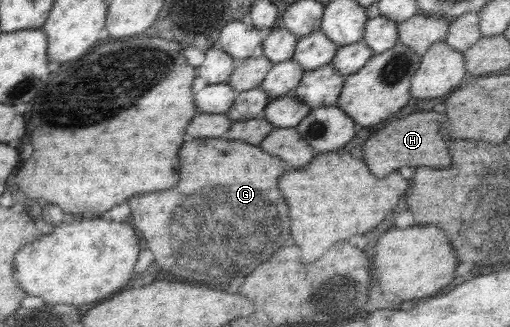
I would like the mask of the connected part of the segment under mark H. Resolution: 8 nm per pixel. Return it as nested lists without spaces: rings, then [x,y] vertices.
[[[426,111],[426,113],[414,113],[404,119],[392,121],[386,127],[382,127],[378,133],[374,133],[364,143],[364,161],[370,167],[370,171],[376,177],[384,177],[404,165],[410,167],[434,167],[434,169],[448,169],[452,165],[450,153],[444,145],[444,139],[440,137],[440,125],[446,121],[444,113]]]

